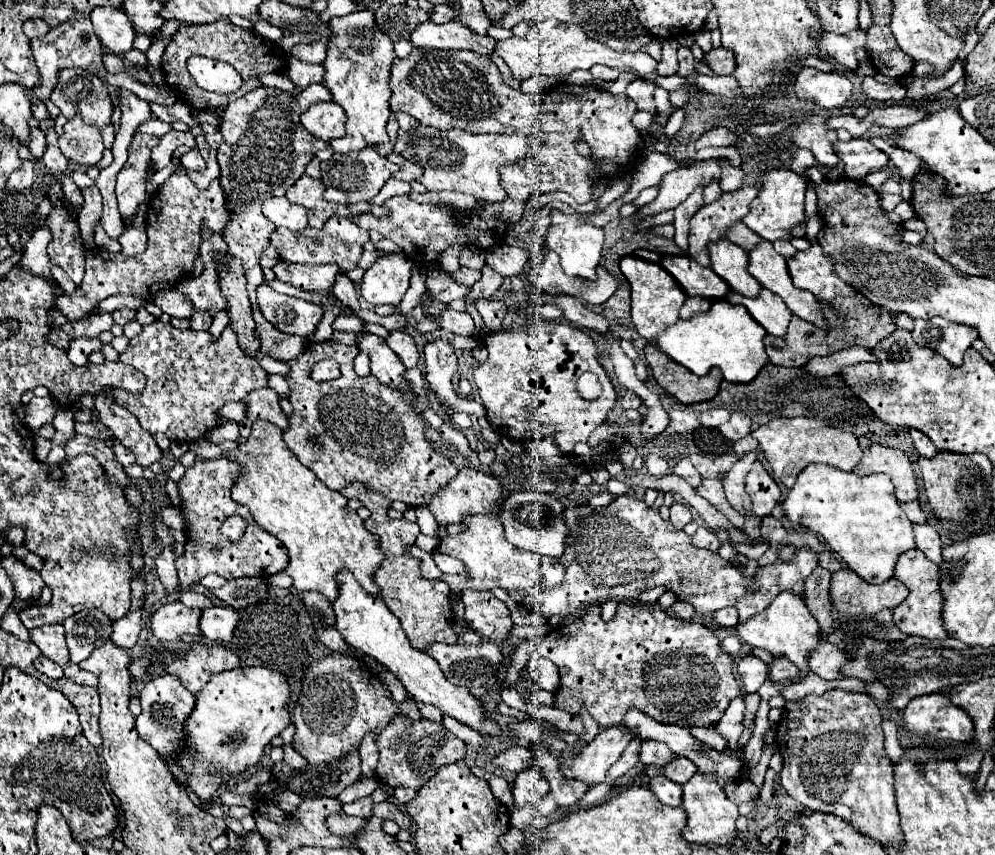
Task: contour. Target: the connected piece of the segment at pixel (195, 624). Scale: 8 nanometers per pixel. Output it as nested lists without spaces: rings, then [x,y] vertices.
[[[177,601],[161,605],[151,615],[151,631],[161,641],[179,641],[181,635],[199,635],[199,617],[201,611],[185,607]]]

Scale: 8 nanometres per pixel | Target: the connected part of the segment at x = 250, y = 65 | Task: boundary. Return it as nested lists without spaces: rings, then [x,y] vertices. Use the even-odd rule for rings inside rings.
[[[223,19],[221,23],[209,23],[209,27],[179,27],[177,33],[171,37],[169,45],[165,47],[161,69],[165,73],[167,89],[173,91],[181,103],[197,111],[217,111],[217,109],[225,109],[229,101],[243,97],[247,91],[261,87],[259,77],[263,73],[273,73],[273,71],[283,73],[283,69],[287,69],[287,53],[283,53],[283,49],[277,43],[263,39],[255,31],[245,31],[233,25],[229,19]],[[191,55],[203,55],[203,57],[233,65],[237,73],[243,77],[243,87],[229,95],[217,95],[217,93],[209,93],[201,89],[187,71],[187,59]],[[283,57],[285,57],[285,63],[283,63]]]

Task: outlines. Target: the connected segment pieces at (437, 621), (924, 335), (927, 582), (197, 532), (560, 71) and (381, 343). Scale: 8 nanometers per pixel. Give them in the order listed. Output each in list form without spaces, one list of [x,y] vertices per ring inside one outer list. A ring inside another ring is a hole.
[[[349,483],[341,489],[341,493],[347,499],[359,499],[363,507],[371,511],[371,517],[365,521],[365,529],[379,537],[379,545],[383,549],[383,563],[373,575],[373,581],[379,587],[381,599],[387,603],[387,607],[401,619],[401,625],[411,641],[411,645],[419,651],[427,647],[433,641],[441,643],[455,643],[457,635],[453,633],[453,613],[451,613],[451,599],[449,599],[449,585],[443,581],[427,581],[421,575],[421,560],[409,555],[409,547],[415,545],[419,531],[417,523],[411,523],[407,519],[389,519],[389,499],[379,492],[369,491],[365,483]]]
[[[941,317],[915,319],[913,341],[941,353],[949,363],[961,365],[965,351],[977,339],[977,329],[961,323],[951,323]]]
[[[913,549],[901,555],[895,567],[895,577],[909,589],[909,597],[893,609],[893,621],[905,635],[919,635],[927,639],[947,639],[949,633],[941,623],[941,611],[943,611],[943,593],[939,589],[941,571],[935,563],[931,563],[921,551]]]
[[[221,457],[209,461],[195,461],[179,481],[181,513],[185,519],[185,535],[187,535],[185,555],[175,561],[181,589],[195,587],[207,573],[217,573],[225,579],[235,579],[235,577],[271,577],[273,573],[287,569],[289,557],[283,543],[271,533],[265,533],[253,521],[249,509],[245,505],[233,503],[229,495],[233,479],[237,479],[239,473],[241,469],[237,467],[237,463]],[[229,515],[241,515],[247,521],[245,535],[239,541],[227,541],[227,537],[219,531],[225,517]]]
[[[547,19],[543,23],[531,25],[527,35],[523,39],[519,37],[509,37],[505,41],[497,41],[493,53],[497,57],[501,57],[507,67],[511,69],[513,77],[519,81],[525,81],[537,73],[541,75],[549,75],[549,77],[557,77],[557,79],[565,79],[571,71],[575,69],[591,69],[593,65],[601,63],[607,65],[611,69],[635,69],[637,73],[645,75],[649,79],[649,75],[653,75],[653,67],[657,65],[653,57],[649,57],[645,51],[613,51],[609,45],[603,45],[595,39],[589,39],[581,27],[569,27],[569,25],[561,25],[557,19]]]
[[[367,335],[367,337],[363,337],[359,341],[359,349],[369,353],[369,357],[371,357],[371,373],[377,379],[381,379],[381,383],[405,391],[407,399],[417,399],[415,393],[411,393],[411,389],[407,387],[407,383],[401,377],[405,367],[401,367],[397,355],[393,355],[393,351],[385,343],[385,339],[381,339],[377,335]]]

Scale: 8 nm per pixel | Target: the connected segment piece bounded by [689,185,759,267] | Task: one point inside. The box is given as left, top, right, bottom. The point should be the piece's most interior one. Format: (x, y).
(710, 222)

